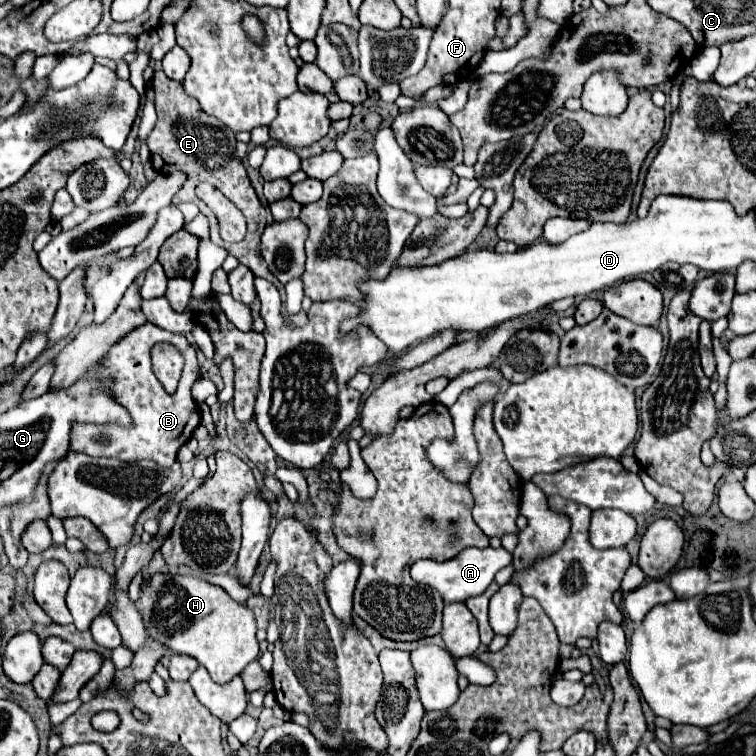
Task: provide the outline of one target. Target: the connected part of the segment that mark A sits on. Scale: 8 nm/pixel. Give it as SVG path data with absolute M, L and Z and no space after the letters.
M467 547L457 557L449 559L449 561L443 561L443 563L421 559L411 567L411 575L417 583L435 587L443 595L445 603L455 603L455 601L465 601L467 597L473 597L473 595L481 595L493 583L495 573L499 569L507 567L511 561L513 561L511 553L507 553L503 547L499 547L499 549Z

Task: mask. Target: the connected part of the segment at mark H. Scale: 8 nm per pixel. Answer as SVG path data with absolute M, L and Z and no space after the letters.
M153 575L139 595L139 611L147 633L173 653L195 657L219 685L237 677L259 655L253 611L233 601L227 591L193 575Z

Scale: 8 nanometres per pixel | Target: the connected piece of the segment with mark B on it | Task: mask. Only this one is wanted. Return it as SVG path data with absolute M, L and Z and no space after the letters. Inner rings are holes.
M145 323L139 329L133 329L133 333L127 333L127 337L119 339L115 347L109 349L107 357L103 361L95 363L85 373L85 379L109 379L107 387L111 395L131 413L131 427L117 427L117 425L87 425L87 423L77 423L71 427L71 449L77 453L87 453L91 457L115 457L123 461L139 461L139 459L151 459L163 467L169 467L177 459L177 451L183 443L189 441L193 435L195 427L201 421L199 407L191 397L191 385L199 377L199 365L195 357L195 347L185 339L185 335L177 333L167 333L159 329L153 323ZM159 341L169 341L175 345L183 357L185 357L185 369L183 369L183 383L179 383L177 391L173 395L167 395L153 375L151 369L151 347ZM97 435L109 437L107 445L99 445L95 439Z

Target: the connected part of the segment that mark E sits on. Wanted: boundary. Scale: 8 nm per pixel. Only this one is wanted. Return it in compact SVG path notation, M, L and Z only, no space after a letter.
M159 67L155 69L151 87L155 91L155 107L157 107L157 123L145 141L151 151L151 163L153 163L153 157L161 157L161 163L163 163L161 167L167 167L167 173L183 171L187 175L187 181L179 189L179 193L173 197L173 203L179 205L183 201L193 201L199 205L199 199L195 197L195 187L205 181L205 183L211 183L213 187L217 187L233 205L237 205L239 211L247 219L245 239L241 243L225 243L219 235L215 235L215 225L211 223L211 241L215 245L221 245L223 249L227 249L227 253L237 257L239 263L245 263L253 271L255 277L263 277L263 279L271 281L279 289L284 304L286 300L284 285L281 285L271 275L271 271L267 269L267 265L261 257L261 251L259 251L259 241L261 241L261 235L265 229L265 207L259 203L241 159L233 155L235 153L233 131L227 129L227 125L223 125L219 119L203 113L199 103L183 91L183 85L167 79L163 69L159 69Z

